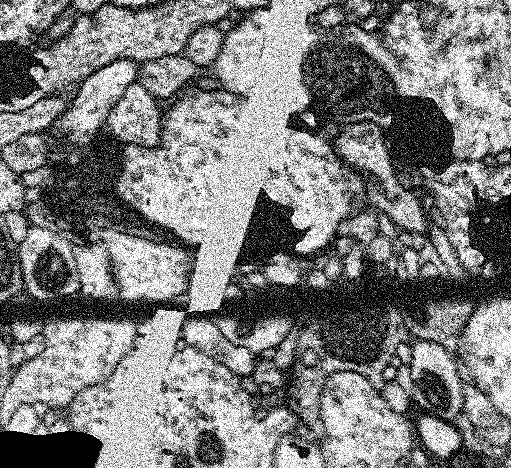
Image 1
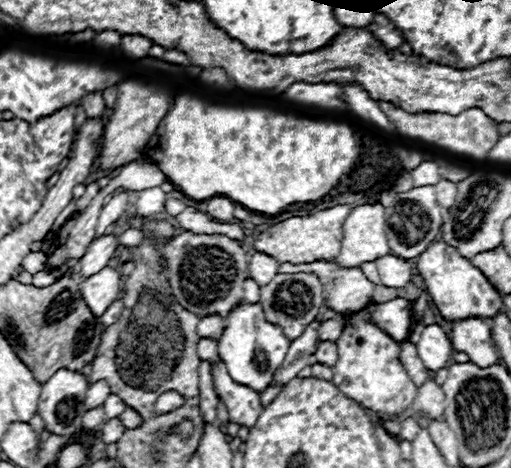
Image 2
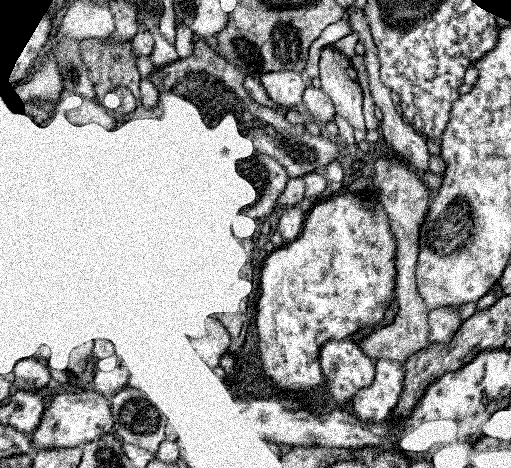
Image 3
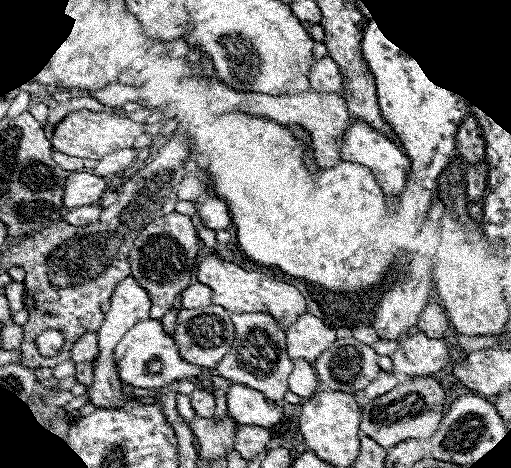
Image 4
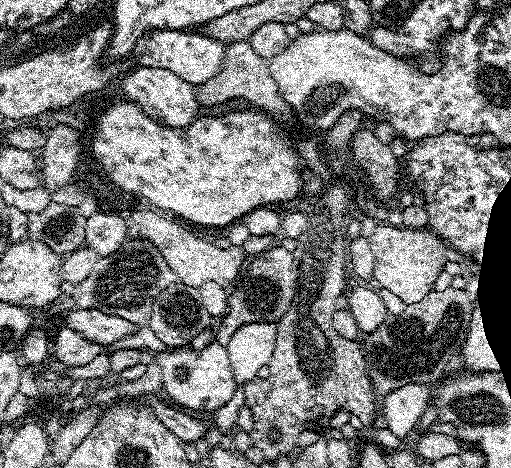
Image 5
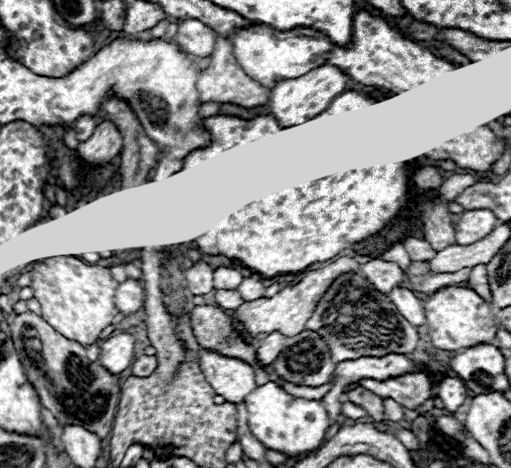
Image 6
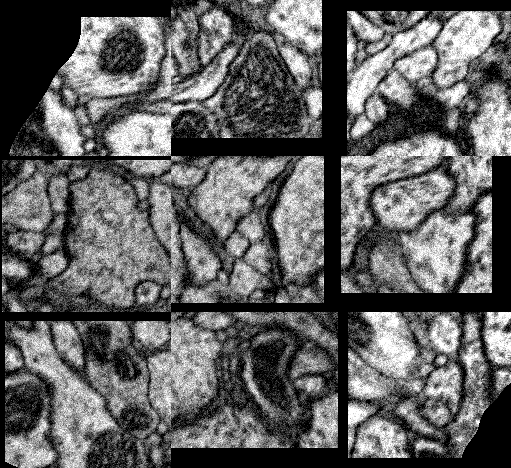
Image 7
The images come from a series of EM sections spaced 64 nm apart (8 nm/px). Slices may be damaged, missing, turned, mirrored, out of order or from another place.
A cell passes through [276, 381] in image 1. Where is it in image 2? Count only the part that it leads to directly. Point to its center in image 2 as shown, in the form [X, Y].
[243, 406]

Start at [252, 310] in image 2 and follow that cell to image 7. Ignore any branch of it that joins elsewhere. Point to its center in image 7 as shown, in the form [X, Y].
[144, 148]

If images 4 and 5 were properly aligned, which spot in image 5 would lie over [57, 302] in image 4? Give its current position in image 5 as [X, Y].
[298, 401]

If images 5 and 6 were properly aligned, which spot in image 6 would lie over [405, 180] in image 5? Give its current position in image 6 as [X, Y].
[64, 178]

